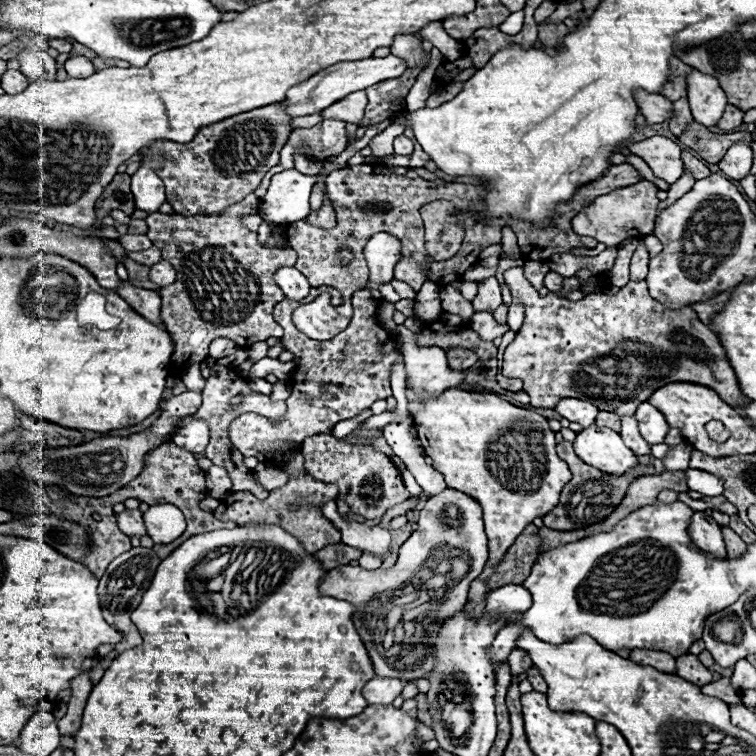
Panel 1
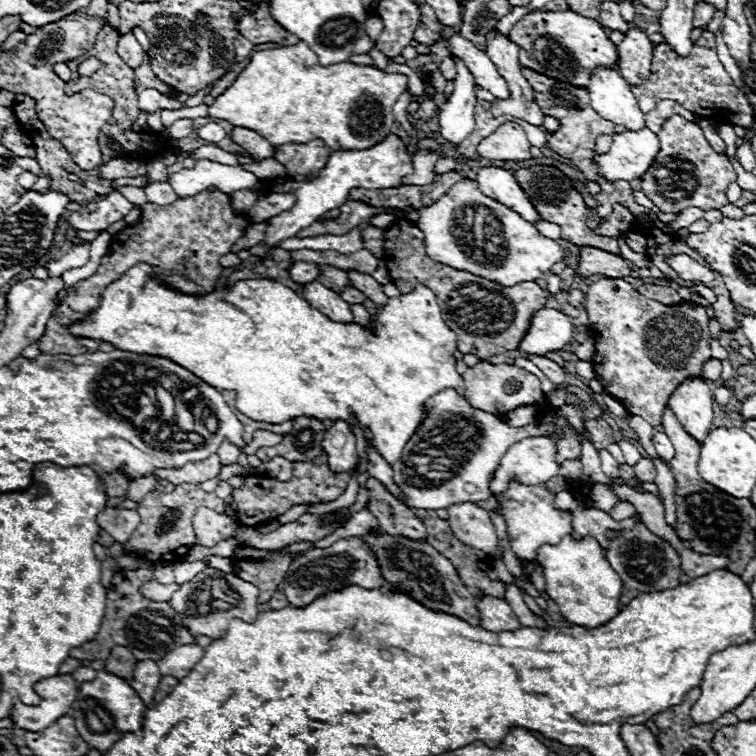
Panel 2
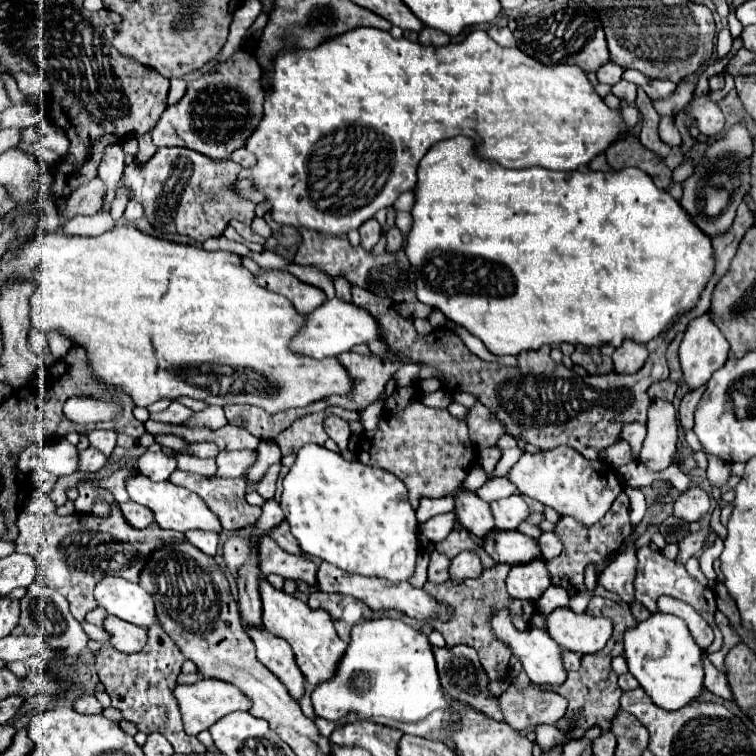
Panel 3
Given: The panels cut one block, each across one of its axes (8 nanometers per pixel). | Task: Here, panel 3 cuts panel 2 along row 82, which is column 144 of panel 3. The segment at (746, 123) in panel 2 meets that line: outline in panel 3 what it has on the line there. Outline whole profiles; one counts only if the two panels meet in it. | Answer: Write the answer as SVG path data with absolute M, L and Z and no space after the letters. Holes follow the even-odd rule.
M159 624L148 629L146 645L138 653L122 654L112 646L102 646L96 652L98 678L106 686L106 694L112 698L112 706L118 708L128 722L136 724L136 728L144 734L160 732L172 744L176 754L202 754L206 748L198 742L196 736L188 736L184 732L178 702L174 702L172 694L184 662L186 656Z

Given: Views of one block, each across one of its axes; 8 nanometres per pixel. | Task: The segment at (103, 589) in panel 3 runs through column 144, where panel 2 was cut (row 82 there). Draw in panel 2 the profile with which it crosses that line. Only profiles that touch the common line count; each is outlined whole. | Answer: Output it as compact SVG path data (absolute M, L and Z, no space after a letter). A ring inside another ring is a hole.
M598 66L590 78L590 102L592 108L604 120L622 124L628 130L646 128L644 114L636 96L630 92L630 84L616 70Z

